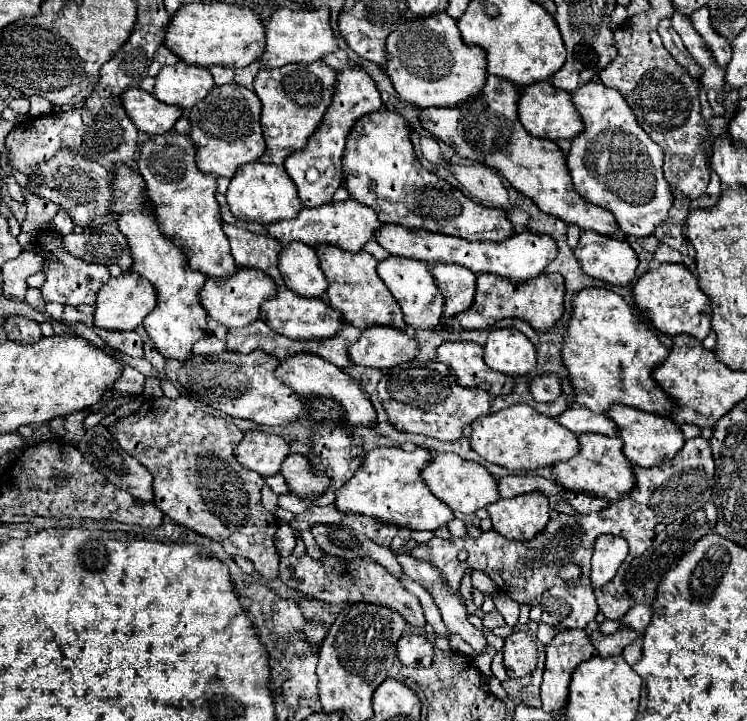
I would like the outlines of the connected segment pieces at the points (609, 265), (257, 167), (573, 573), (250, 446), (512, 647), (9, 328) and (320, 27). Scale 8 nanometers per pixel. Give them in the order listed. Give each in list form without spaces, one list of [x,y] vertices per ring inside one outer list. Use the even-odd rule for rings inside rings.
[[[593,230],[581,232],[575,258],[587,276],[615,286],[629,284],[639,264],[637,254],[625,240],[603,236]]]
[[[251,162],[241,166],[231,178],[231,184],[225,196],[227,196],[231,214],[241,222],[271,224],[285,218],[295,218],[297,212],[303,208],[297,196],[297,188],[293,180],[287,176],[285,168],[275,164],[263,164],[263,162]]]
[[[567,564],[567,566],[561,566],[561,568],[559,568],[559,576],[561,576],[565,582],[577,580],[579,574],[581,574],[581,568],[575,566],[575,564]]]
[[[261,430],[245,432],[243,440],[235,446],[235,458],[239,464],[247,470],[255,470],[259,476],[277,474],[287,454],[289,444],[281,436]]]
[[[513,632],[505,638],[503,664],[509,678],[529,676],[537,664],[537,646],[527,632]]]
[[[7,316],[3,328],[7,332],[7,338],[15,340],[17,344],[35,344],[43,338],[39,324],[27,320],[23,316]]]
[[[279,8],[275,14],[263,22],[265,24],[265,50],[259,58],[263,68],[281,68],[293,62],[317,62],[323,54],[335,52],[337,42],[329,24],[329,8],[311,8],[311,10],[289,10]]]

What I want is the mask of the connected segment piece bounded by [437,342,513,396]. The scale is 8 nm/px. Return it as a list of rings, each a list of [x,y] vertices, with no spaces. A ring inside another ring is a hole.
[[[443,342],[437,360],[447,364],[459,386],[481,388],[493,396],[511,394],[511,376],[491,370],[483,362],[483,348],[475,342]]]

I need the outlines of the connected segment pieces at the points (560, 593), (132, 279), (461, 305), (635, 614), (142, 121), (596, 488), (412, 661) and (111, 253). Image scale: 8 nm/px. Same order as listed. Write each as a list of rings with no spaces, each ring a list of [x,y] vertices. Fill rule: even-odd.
[[[555,586],[543,592],[539,606],[543,608],[541,622],[553,628],[585,628],[599,612],[591,586]]]
[[[125,272],[119,278],[111,278],[99,292],[97,292],[97,302],[95,302],[95,312],[93,312],[93,324],[103,330],[117,330],[117,332],[127,332],[135,330],[143,318],[155,308],[157,304],[157,294],[155,288],[135,272]]]
[[[429,264],[429,272],[435,278],[439,292],[445,298],[443,318],[451,318],[465,312],[473,304],[475,274],[463,266],[453,264]]]
[[[637,604],[637,606],[633,606],[633,608],[621,618],[621,623],[623,626],[634,629],[635,631],[643,631],[649,625],[649,622],[651,622],[651,616],[653,616],[651,606]]]
[[[131,86],[123,92],[121,104],[123,104],[127,116],[137,126],[137,130],[141,130],[149,136],[169,132],[183,112],[179,106],[161,104],[153,94],[145,92],[141,88],[135,88],[135,86]]]
[[[581,434],[579,440],[579,452],[571,460],[553,464],[553,478],[561,486],[565,486],[571,492],[581,492],[587,496],[601,496],[607,500],[617,500],[625,496],[633,484],[633,466],[623,456],[623,442],[619,436],[603,436],[603,434]]]
[[[405,634],[395,646],[403,666],[431,666],[433,662],[433,646],[423,634]]]
[[[115,222],[101,224],[81,234],[67,234],[63,236],[63,248],[67,248],[71,256],[93,264],[117,264],[121,270],[129,270],[133,264],[127,240],[117,230]]]

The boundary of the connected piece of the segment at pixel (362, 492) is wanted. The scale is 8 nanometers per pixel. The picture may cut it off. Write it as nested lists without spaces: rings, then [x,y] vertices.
[[[385,446],[375,448],[367,452],[355,476],[337,490],[333,506],[343,514],[363,514],[399,528],[437,530],[455,516],[451,508],[443,504],[439,498],[435,498],[421,480],[419,472],[427,462],[429,462],[429,450],[425,448],[417,448],[415,452]]]

